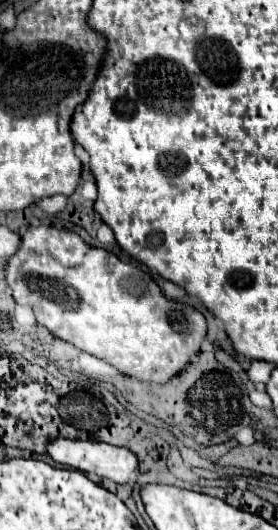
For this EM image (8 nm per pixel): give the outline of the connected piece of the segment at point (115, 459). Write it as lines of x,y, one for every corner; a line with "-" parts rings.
57,438
47,446
47,452
61,466
69,466
69,468
79,470
83,474
93,474
93,476
99,476
99,478
107,478
107,480
113,480
117,484
131,482
139,472
137,456
131,450
121,448
121,446
111,446
111,444
105,444
105,442

